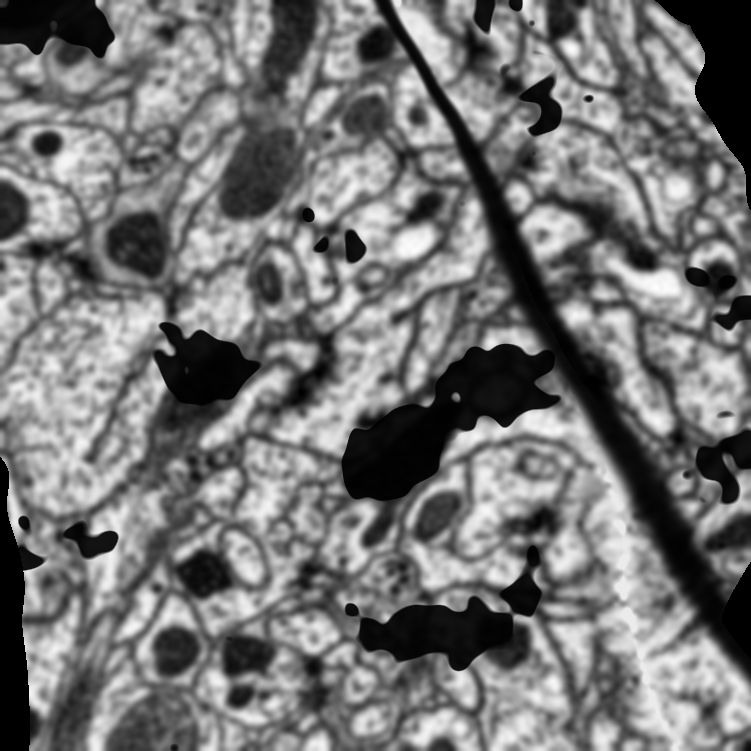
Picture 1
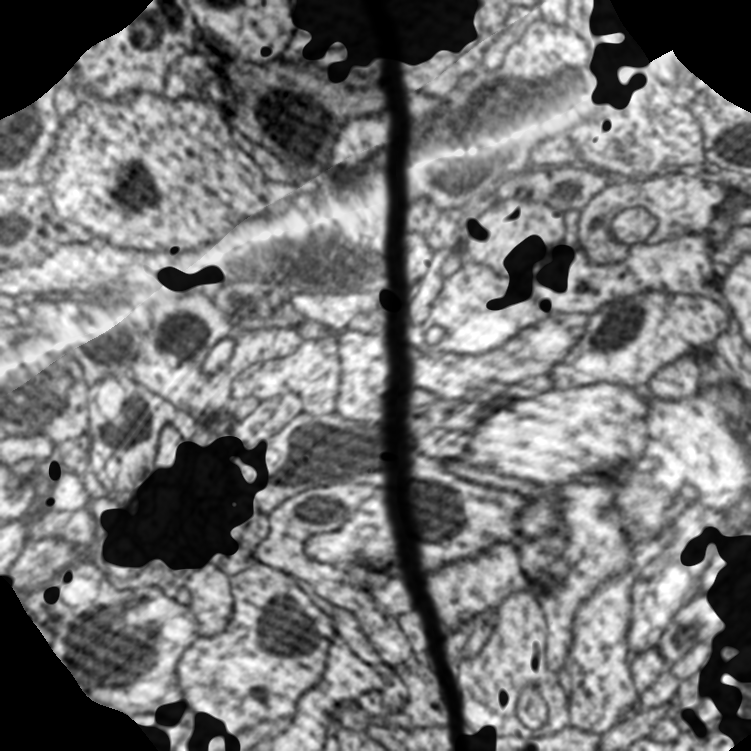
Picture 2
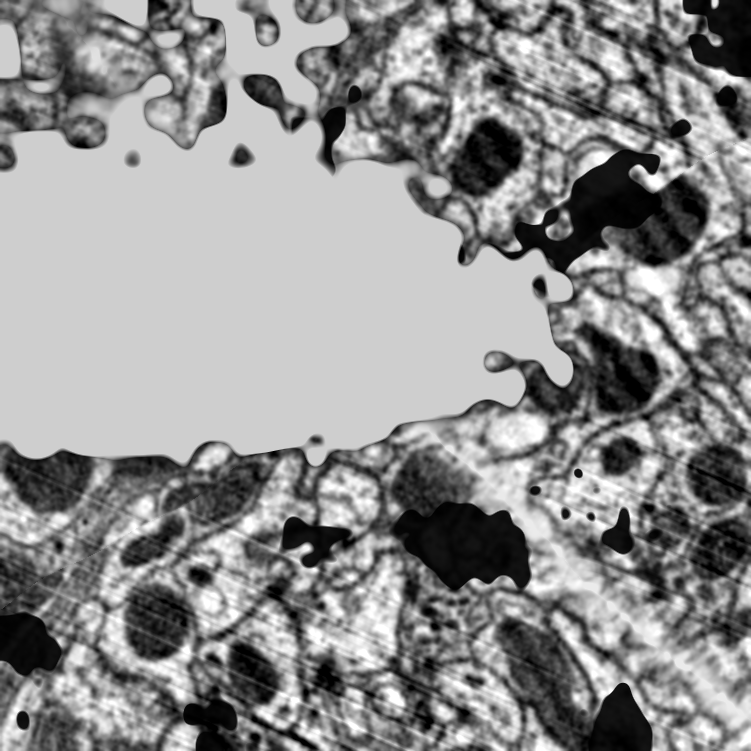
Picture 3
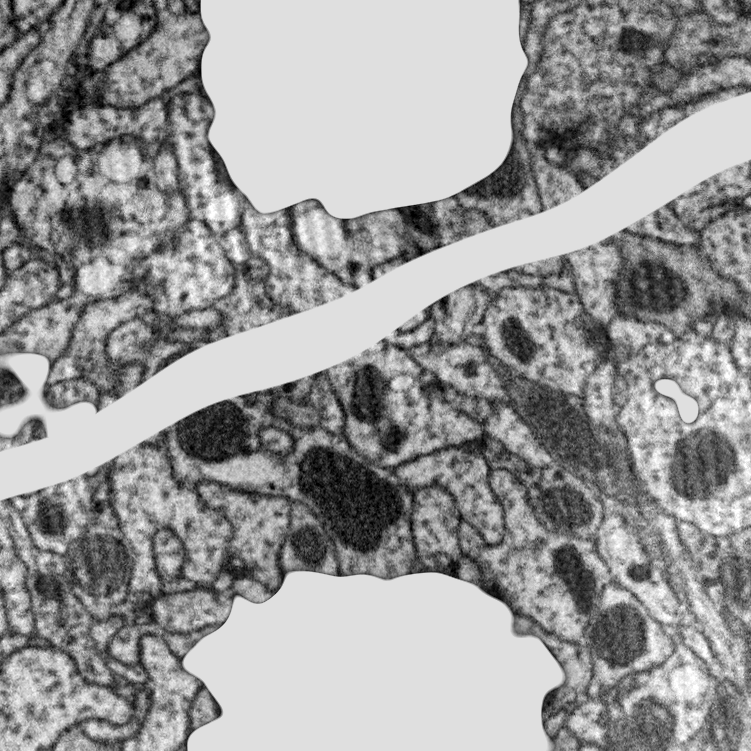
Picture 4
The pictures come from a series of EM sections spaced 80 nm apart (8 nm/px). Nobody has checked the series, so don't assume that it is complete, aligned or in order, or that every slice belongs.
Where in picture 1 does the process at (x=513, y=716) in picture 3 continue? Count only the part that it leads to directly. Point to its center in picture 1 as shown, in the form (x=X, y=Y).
(x=449, y=675)

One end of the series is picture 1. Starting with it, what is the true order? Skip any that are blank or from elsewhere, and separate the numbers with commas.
1, 2, 4, 3

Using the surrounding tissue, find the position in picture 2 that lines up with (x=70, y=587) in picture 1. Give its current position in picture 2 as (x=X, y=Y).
(x=27, y=246)

